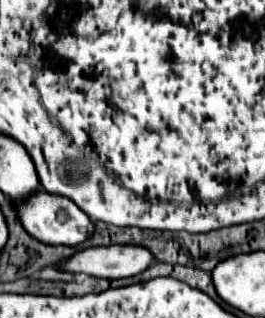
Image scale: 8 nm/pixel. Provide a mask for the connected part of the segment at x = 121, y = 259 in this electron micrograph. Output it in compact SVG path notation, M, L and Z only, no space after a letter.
M101 246L77 252L69 260L61 262L59 268L117 280L145 272L153 262L153 254L149 254L143 246Z

